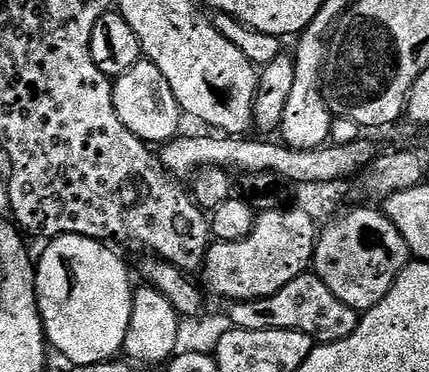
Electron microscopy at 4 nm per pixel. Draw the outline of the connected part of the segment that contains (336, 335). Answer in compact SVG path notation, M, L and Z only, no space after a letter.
M314 273L294 277L294 281L290 281L290 285L278 289L278 293L265 299L232 301L227 304L227 307L228 319L232 322L229 324L235 329L246 329L247 331L267 327L294 329L306 333L306 337L310 337L313 344L316 345L342 341L346 337L350 337L350 333L354 333L354 329L358 329L361 317L361 312L346 305L346 301L338 301L338 297L334 297L334 293L330 293L326 281L322 281Z

